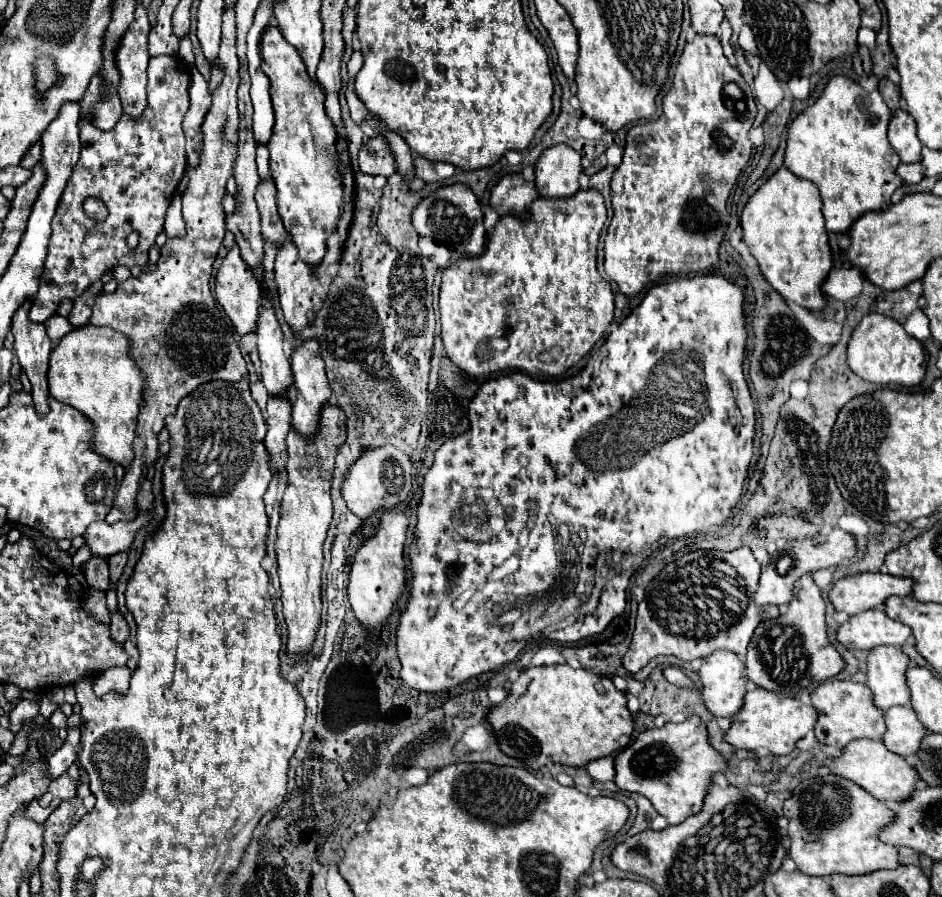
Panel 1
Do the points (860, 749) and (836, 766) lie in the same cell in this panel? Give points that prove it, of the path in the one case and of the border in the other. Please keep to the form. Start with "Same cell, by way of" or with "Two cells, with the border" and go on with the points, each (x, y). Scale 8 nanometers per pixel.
Same cell, by way of (849, 758)

